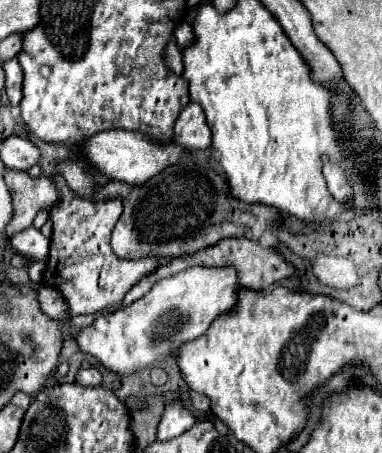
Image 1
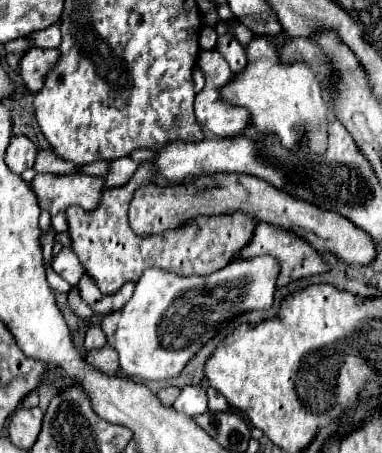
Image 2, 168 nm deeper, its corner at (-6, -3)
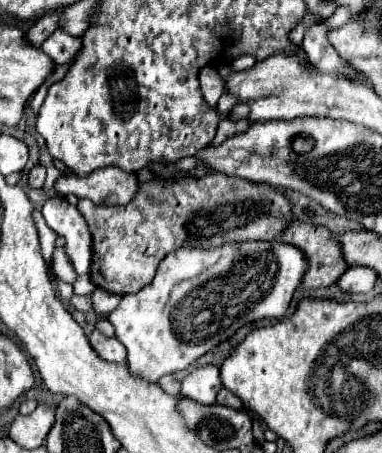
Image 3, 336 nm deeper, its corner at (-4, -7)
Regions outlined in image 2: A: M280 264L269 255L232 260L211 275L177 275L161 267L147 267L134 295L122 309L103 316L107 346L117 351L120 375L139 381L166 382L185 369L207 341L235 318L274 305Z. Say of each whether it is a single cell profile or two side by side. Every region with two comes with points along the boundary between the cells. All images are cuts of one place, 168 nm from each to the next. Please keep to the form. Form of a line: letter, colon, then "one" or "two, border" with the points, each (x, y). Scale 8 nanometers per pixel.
A: one

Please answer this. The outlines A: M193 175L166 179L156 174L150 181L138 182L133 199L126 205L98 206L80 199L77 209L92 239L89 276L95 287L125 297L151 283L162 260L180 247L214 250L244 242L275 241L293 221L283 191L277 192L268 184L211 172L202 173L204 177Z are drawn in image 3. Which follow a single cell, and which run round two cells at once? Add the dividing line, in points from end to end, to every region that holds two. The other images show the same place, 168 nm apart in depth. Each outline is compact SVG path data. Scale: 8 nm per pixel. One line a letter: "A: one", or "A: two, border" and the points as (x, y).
A: one

